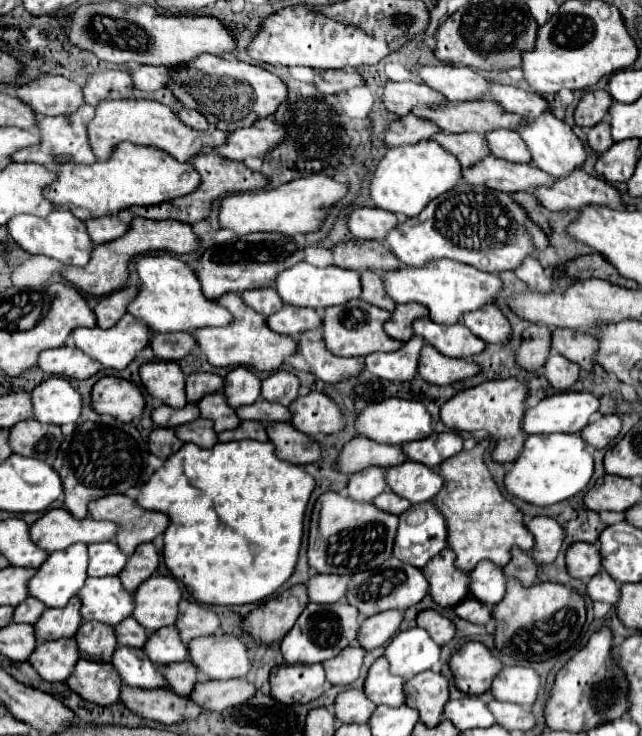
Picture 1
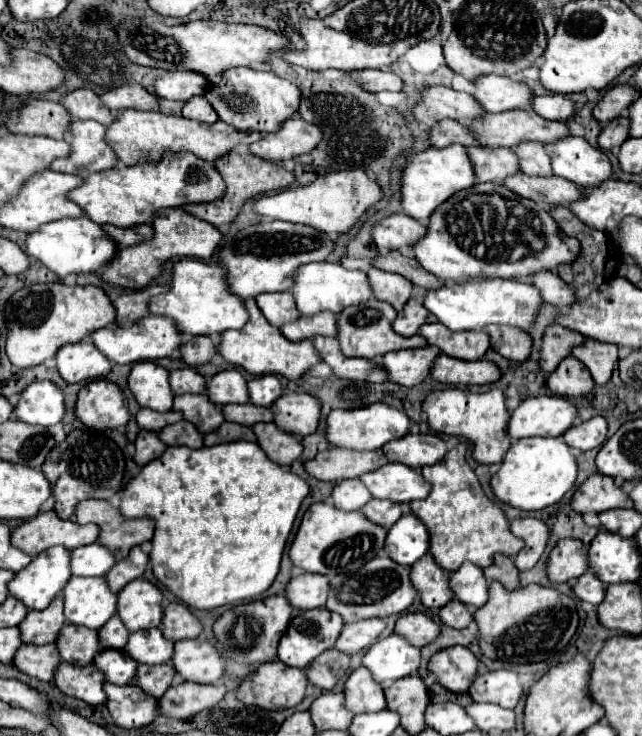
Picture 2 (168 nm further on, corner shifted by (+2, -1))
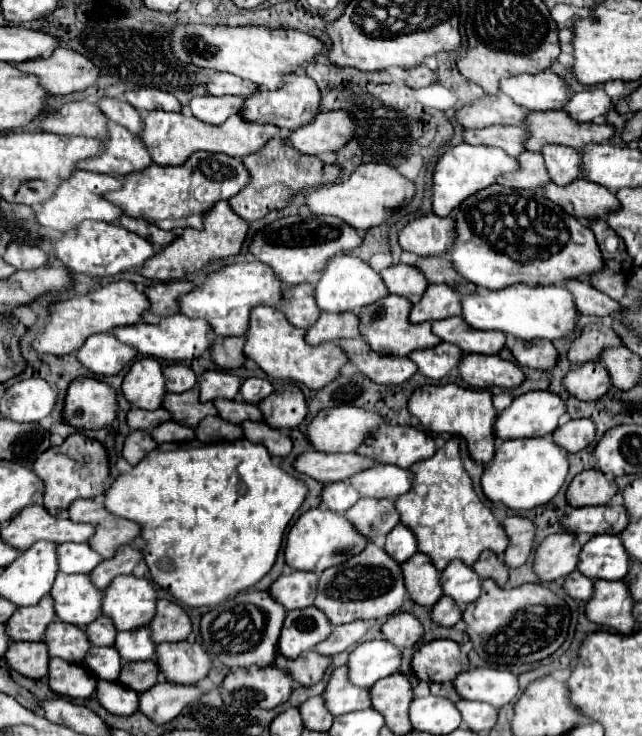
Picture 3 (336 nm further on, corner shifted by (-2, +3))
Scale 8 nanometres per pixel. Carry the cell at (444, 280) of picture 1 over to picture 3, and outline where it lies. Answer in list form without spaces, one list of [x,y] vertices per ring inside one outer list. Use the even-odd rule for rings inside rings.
[[[513,284],[503,290],[487,290],[477,288],[471,294],[463,294],[461,302],[461,318],[477,330],[499,330],[511,334],[521,340],[555,340],[567,336],[577,322],[577,310],[573,306],[573,298],[565,286],[549,284],[549,286],[531,286],[531,284]]]

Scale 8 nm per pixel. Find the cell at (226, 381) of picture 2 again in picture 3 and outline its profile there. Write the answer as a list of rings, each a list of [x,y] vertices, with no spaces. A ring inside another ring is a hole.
[[[207,370],[199,378],[201,402],[213,402],[217,398],[233,400],[241,390],[241,378],[225,370]]]

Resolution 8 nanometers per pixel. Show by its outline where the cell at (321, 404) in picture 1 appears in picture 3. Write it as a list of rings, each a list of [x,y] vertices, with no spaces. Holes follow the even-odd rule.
[[[285,384],[283,388],[275,390],[263,402],[259,402],[263,410],[265,422],[275,428],[293,430],[297,428],[309,414],[305,396],[297,384]]]

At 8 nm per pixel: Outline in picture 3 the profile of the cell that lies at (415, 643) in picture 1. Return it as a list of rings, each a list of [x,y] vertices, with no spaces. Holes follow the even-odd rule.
[[[375,638],[371,642],[359,644],[349,654],[349,678],[355,686],[371,688],[377,680],[399,672],[401,648],[385,638]]]

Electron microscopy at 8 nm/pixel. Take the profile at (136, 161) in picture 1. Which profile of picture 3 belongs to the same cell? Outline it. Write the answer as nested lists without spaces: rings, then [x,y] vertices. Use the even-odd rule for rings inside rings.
[[[193,152],[179,166],[151,164],[145,170],[123,176],[123,186],[113,192],[105,192],[111,204],[123,210],[125,216],[143,218],[163,230],[183,230],[187,226],[201,228],[201,216],[219,200],[229,200],[249,182],[247,170],[241,158],[213,152]]]

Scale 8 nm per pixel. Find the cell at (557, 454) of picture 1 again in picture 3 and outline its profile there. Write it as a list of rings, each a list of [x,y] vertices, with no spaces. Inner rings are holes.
[[[551,436],[505,440],[497,446],[491,466],[483,472],[483,492],[491,502],[503,502],[507,508],[513,510],[529,510],[535,506],[543,506],[551,502],[551,498],[559,492],[567,478],[567,456],[567,450],[557,446]]]

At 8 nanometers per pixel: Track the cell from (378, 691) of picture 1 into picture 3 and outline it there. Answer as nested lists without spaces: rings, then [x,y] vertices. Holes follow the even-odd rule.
[[[347,666],[335,668],[335,672],[333,672],[331,680],[329,680],[329,686],[323,692],[323,698],[327,702],[327,708],[335,716],[341,716],[341,714],[347,714],[347,712],[355,712],[355,710],[371,708],[369,690],[349,682]]]

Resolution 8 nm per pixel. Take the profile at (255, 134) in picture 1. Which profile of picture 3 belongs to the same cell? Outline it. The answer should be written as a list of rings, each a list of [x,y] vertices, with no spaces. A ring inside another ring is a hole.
[[[319,112],[309,124],[291,130],[283,142],[301,154],[335,152],[343,146],[343,142],[347,142],[347,138],[353,136],[353,130],[355,122],[347,112]]]

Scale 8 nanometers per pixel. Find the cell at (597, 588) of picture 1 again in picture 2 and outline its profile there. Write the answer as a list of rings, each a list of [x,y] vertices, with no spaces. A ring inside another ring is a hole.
[[[585,572],[579,576],[579,580],[573,584],[573,592],[579,600],[599,604],[605,596],[605,586],[599,578],[595,578],[593,572]]]

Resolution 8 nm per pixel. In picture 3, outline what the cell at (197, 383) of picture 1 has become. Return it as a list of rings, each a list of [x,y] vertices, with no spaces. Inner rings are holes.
[[[171,364],[163,370],[169,392],[185,392],[197,384],[197,374],[185,364]]]

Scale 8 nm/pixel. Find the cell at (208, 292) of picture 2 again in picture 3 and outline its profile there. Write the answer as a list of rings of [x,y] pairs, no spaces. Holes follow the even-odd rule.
[[[241,262],[241,264],[227,264],[209,272],[203,284],[195,286],[187,294],[181,294],[177,304],[181,314],[189,318],[203,318],[215,334],[241,336],[247,330],[249,310],[257,304],[279,306],[279,290],[281,282],[271,274],[267,266],[263,266],[261,262]]]

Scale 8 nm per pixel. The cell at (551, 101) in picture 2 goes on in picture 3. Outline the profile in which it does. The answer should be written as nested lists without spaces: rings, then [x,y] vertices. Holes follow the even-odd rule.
[[[585,90],[579,94],[573,94],[567,104],[565,104],[565,112],[579,120],[579,122],[591,122],[595,118],[601,118],[607,110],[609,110],[609,96],[601,90]]]

